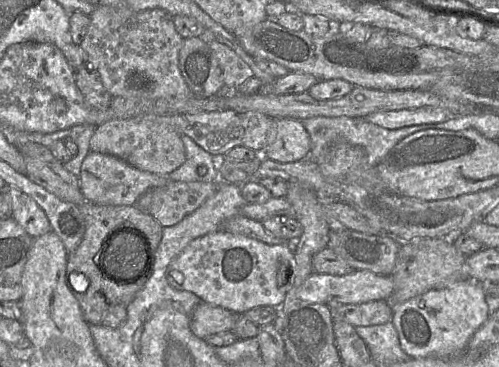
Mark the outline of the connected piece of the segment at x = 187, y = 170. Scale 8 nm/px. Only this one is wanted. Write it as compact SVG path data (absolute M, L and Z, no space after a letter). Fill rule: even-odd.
M181 135L185 148L185 162L168 174L171 181L212 182L219 178L218 159L197 145L189 136Z

